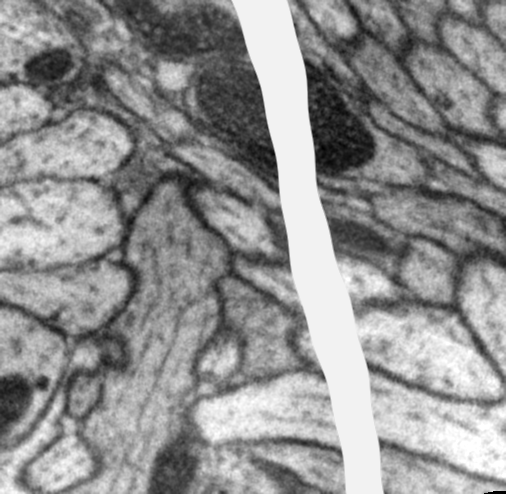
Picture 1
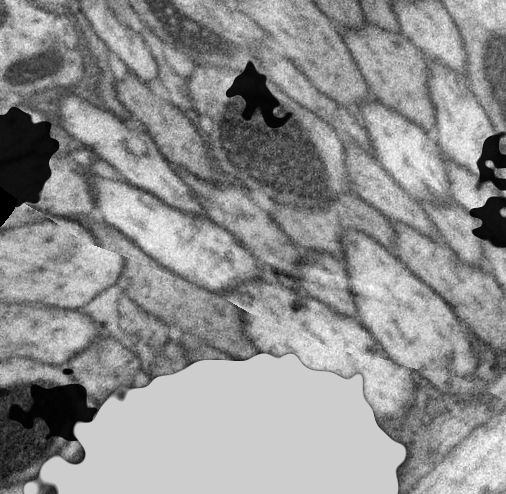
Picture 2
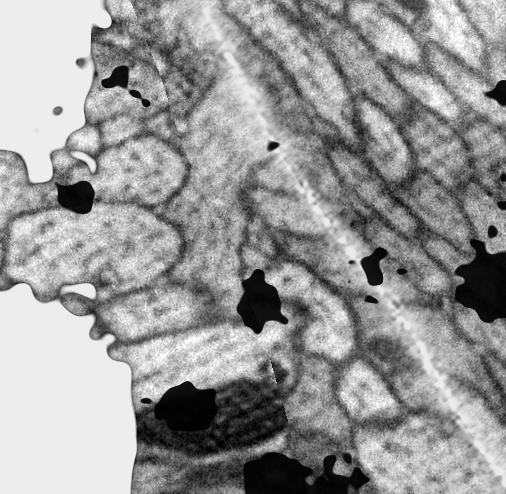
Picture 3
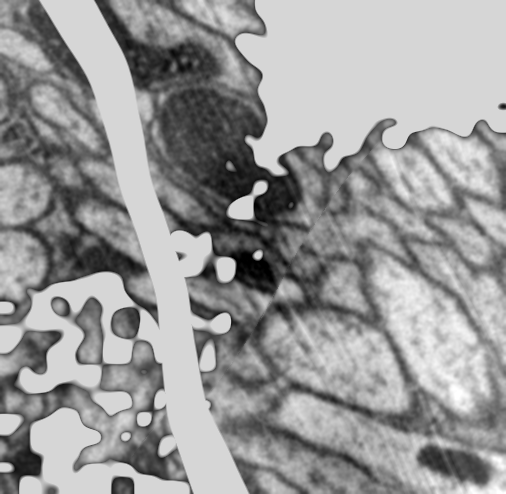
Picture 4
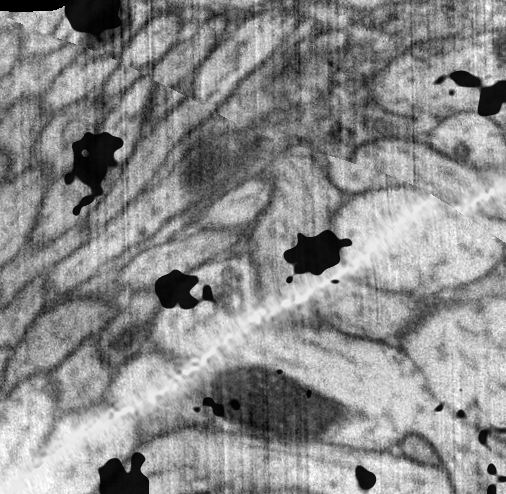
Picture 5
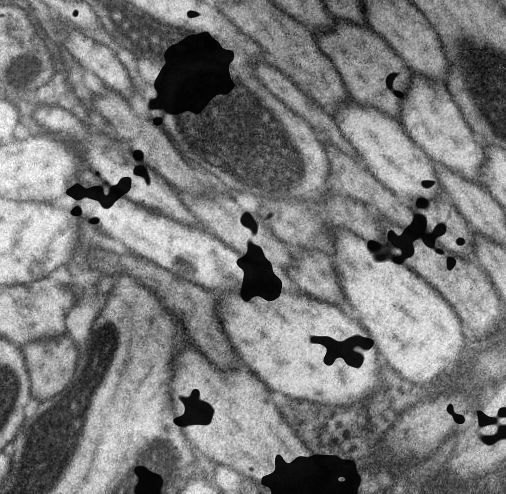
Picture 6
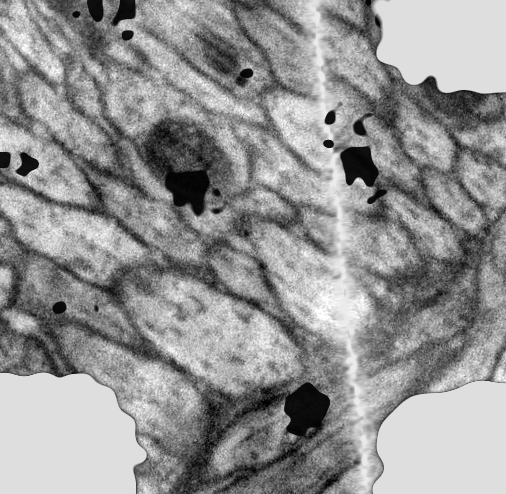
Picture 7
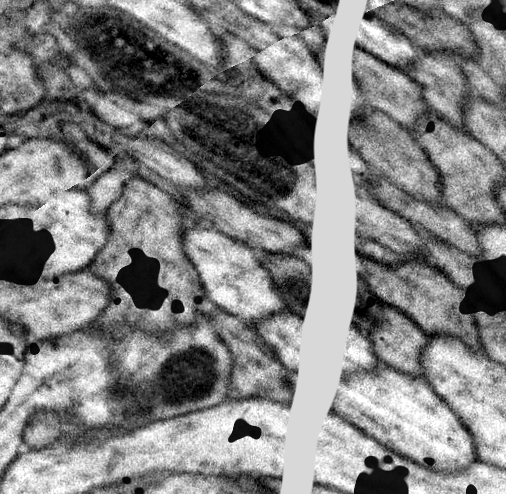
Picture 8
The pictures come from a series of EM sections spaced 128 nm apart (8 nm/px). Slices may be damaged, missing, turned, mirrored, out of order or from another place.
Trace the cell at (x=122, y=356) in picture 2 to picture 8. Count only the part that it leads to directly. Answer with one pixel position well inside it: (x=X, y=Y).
(x=44, y=429)

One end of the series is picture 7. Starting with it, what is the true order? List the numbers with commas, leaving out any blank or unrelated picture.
7, 2, 6, 4, 1, 8, 5, 3

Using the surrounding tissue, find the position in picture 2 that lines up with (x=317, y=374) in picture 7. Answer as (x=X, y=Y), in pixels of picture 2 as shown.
(x=398, y=382)

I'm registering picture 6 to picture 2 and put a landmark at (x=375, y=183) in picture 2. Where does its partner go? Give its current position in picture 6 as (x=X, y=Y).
(x=335, y=156)

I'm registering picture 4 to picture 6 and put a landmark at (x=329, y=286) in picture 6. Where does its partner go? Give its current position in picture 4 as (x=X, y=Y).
(x=333, y=279)

